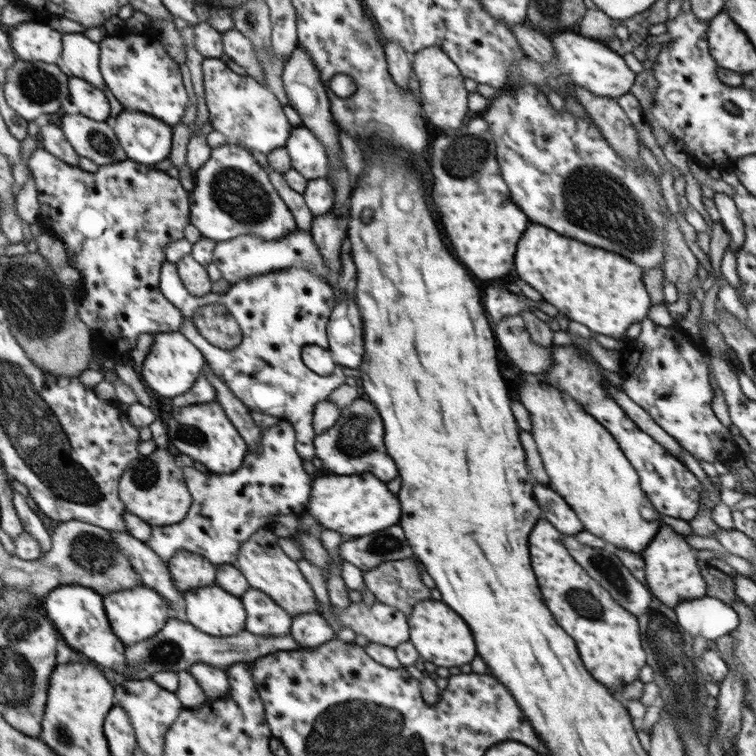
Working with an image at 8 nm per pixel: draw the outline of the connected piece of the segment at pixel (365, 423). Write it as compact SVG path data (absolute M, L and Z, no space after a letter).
M358 398L354 400L352 404L341 409L340 416L332 428L314 437L315 454L323 462L323 466L328 468L328 470L335 475L340 476L358 474L358 472L362 470L362 472L371 472L374 476L377 476L380 481L386 484L388 484L390 480L394 480L394 476L398 476L398 472L396 472L397 466L387 453L385 447L385 426L374 404L370 401Z

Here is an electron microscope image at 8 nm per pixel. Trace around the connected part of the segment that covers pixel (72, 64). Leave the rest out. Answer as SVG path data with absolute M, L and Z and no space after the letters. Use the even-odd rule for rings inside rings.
M82 33L65 35L65 52L62 60L76 78L89 81L94 87L104 89L100 74L100 45Z

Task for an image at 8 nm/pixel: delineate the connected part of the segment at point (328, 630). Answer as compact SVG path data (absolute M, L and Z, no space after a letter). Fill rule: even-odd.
M308 612L294 617L289 633L304 649L318 648L336 638L332 628L318 612Z

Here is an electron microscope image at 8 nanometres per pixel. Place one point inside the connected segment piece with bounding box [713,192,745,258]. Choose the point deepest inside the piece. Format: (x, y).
(729, 215)

